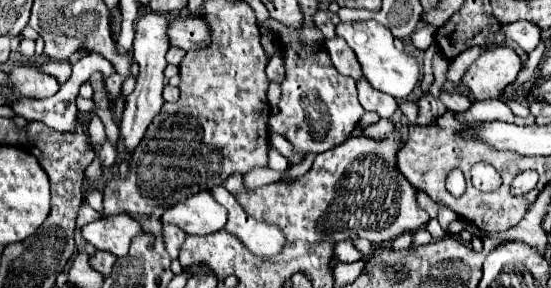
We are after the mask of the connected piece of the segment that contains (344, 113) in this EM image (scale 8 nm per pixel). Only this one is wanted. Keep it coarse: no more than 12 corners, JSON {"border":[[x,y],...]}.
{"border":[[268,17],[286,67],[270,133],[304,155],[344,143],[364,115],[324,43]]}

